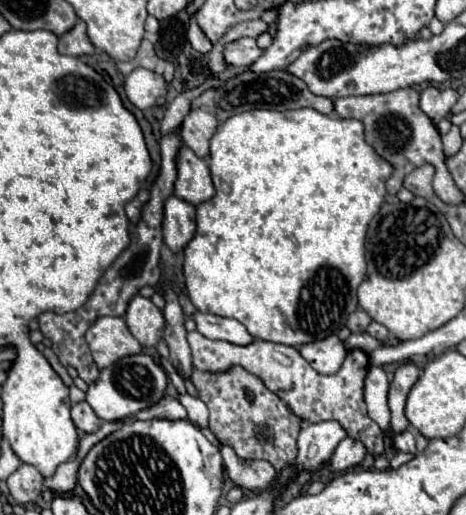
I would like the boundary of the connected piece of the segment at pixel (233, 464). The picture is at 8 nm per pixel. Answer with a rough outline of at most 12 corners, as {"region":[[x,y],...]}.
{"region":[[223,444],[227,476],[243,490],[265,490],[277,476],[269,462],[237,458]]}

